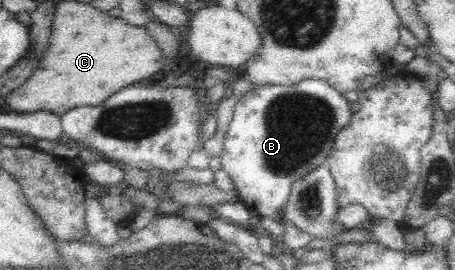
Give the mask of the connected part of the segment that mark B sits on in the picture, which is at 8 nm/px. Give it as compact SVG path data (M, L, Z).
M304 78L294 86L254 85L250 92L238 98L235 105L232 120L225 133L223 150L219 155L220 168L230 175L236 195L252 215L259 216L260 219L264 217L282 222L280 216L293 184L307 172L326 163L332 147L331 141L353 121L353 118L354 113L345 93L336 90L325 80Z

